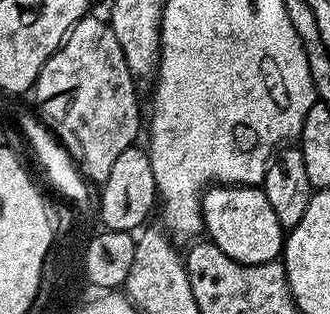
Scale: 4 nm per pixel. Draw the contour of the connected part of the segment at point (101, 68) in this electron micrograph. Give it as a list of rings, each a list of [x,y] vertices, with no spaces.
[[[85,16],[80,23],[68,33],[68,37],[40,69],[36,78],[34,95],[40,121],[59,139],[61,145],[71,153],[83,177],[89,183],[102,184],[106,176],[110,176],[110,167],[118,160],[121,152],[126,152],[136,141],[136,133],[141,133],[140,102],[136,99],[137,79],[126,64],[126,56],[122,56],[122,44],[118,44],[118,36],[114,36],[111,25],[100,18]]]

